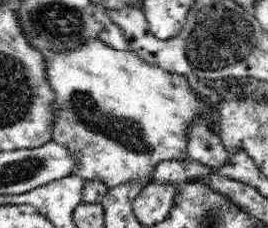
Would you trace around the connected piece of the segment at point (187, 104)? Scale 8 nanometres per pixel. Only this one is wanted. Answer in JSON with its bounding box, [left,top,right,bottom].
[47,39,220,188]

